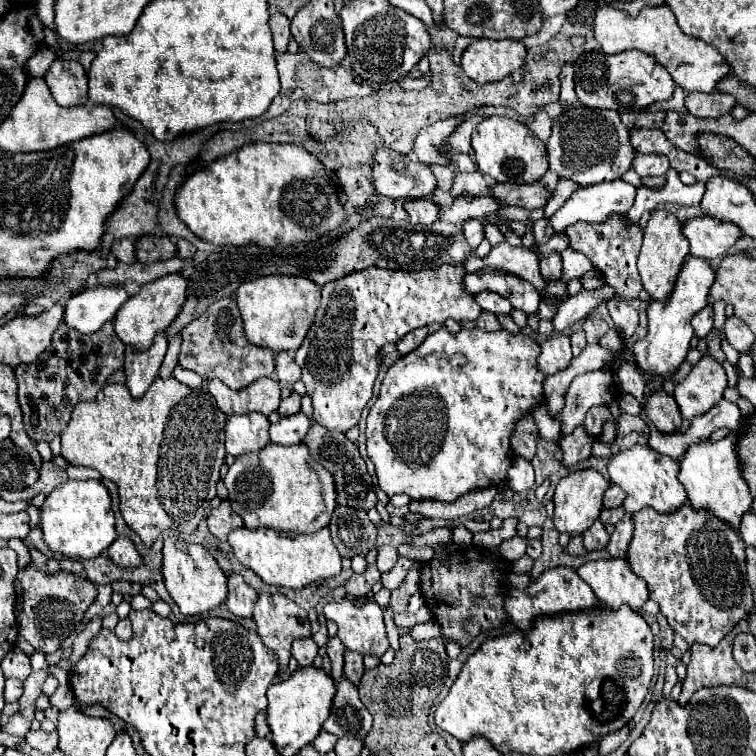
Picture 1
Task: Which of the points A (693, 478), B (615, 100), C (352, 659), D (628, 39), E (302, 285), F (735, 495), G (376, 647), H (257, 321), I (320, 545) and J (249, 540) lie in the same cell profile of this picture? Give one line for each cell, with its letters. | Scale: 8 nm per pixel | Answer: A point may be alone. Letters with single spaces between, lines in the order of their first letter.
A F
B
C
D
E H
G
I J

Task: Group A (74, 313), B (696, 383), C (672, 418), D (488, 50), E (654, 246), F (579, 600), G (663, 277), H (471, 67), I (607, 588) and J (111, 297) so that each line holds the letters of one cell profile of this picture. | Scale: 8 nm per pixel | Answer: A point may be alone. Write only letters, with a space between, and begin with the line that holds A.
A J
B
C
D H
E G
F
I

